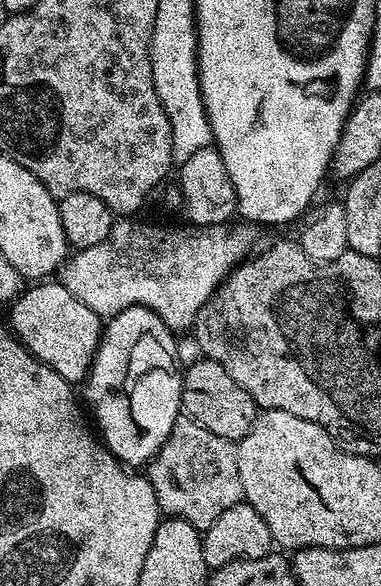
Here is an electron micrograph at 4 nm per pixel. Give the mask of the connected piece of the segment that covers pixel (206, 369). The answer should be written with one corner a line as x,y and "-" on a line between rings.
202,358
192,367
183,372
180,385
180,406
187,418
193,419
198,425
210,429
210,433
218,433
218,437
226,437
239,441
250,433
256,424
258,408
256,402
218,365
218,361

